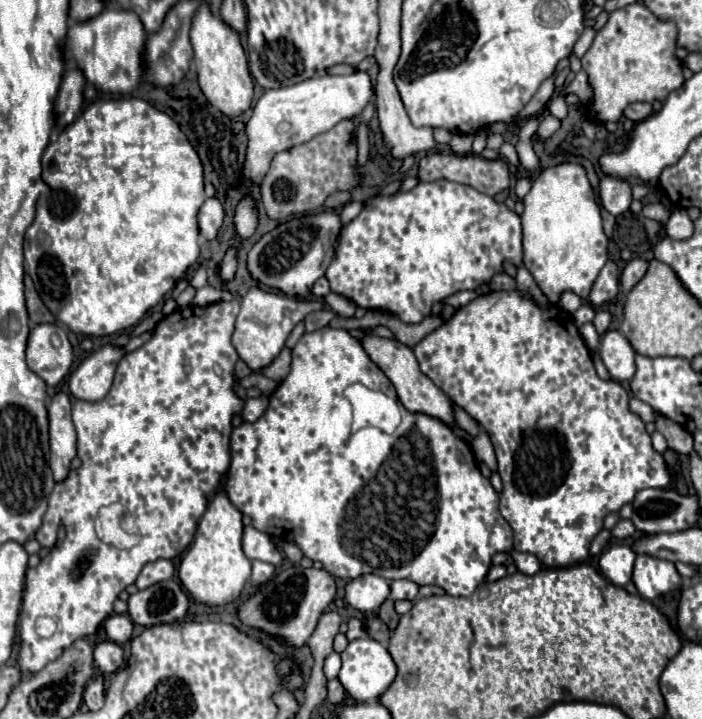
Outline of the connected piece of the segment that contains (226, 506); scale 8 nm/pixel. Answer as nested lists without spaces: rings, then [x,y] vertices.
[[[217,492],[209,506],[207,512],[203,514],[197,536],[189,548],[189,552],[183,556],[179,564],[179,578],[185,586],[185,590],[199,602],[205,604],[227,604],[235,600],[245,582],[251,576],[251,560],[245,556],[243,546],[243,516],[241,512],[231,504],[225,492]]]

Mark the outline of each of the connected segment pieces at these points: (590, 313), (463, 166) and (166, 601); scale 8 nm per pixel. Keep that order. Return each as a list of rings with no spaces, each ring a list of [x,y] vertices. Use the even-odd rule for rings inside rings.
[[[583,302],[583,304],[581,304],[581,308],[573,314],[573,318],[575,318],[575,324],[577,324],[577,326],[583,326],[585,322],[591,322],[591,320],[593,320],[593,316],[595,316],[595,310],[593,310],[593,306],[591,306],[591,304],[587,304],[587,302]]]
[[[427,154],[425,158],[419,160],[419,178],[421,180],[451,180],[459,184],[467,184],[487,196],[495,196],[503,192],[509,186],[509,168],[503,160],[487,160],[477,154]]]
[[[167,580],[153,584],[129,596],[129,616],[135,624],[155,626],[165,622],[179,622],[189,612],[189,596],[181,584]]]

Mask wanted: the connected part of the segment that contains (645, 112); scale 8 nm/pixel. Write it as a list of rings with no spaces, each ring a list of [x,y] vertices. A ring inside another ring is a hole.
[[[633,102],[625,108],[625,116],[631,118],[633,122],[641,122],[645,120],[649,114],[653,112],[653,106],[649,102]]]

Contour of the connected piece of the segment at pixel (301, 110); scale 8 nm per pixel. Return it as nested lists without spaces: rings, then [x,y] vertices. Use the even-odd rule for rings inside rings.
[[[353,72],[349,76],[315,76],[287,88],[265,90],[247,122],[249,146],[245,158],[245,178],[259,184],[269,170],[273,154],[305,144],[313,136],[333,128],[339,120],[355,118],[373,98],[373,82],[367,72]]]

